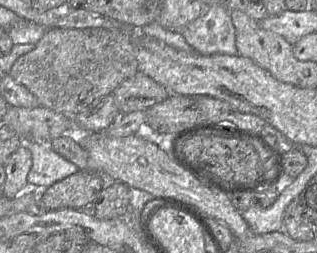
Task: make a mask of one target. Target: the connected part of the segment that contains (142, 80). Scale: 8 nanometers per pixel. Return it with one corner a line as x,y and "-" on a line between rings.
140,71
124,80
112,93
121,114
146,111
170,94
166,88

